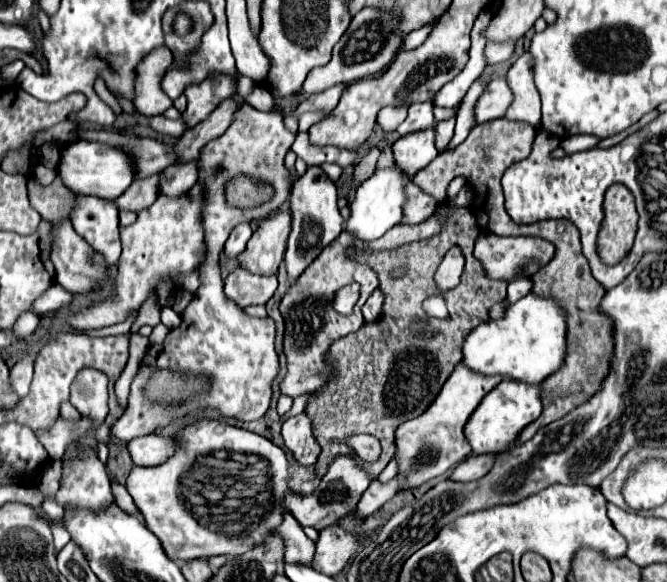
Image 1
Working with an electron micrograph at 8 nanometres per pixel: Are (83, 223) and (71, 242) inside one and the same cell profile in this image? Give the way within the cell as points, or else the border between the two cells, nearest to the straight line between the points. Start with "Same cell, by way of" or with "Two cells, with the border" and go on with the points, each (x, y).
Two cells, with the border (69, 218), (71, 220), (71, 225), (74, 227), (74, 230), (96, 252), (99, 252), (104, 257), (108, 269)

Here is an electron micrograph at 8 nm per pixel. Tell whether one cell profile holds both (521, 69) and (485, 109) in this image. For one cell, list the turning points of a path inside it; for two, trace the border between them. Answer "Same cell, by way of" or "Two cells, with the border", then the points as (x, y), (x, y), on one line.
Two cells, with the border (504, 117), (514, 101), (514, 93), (505, 77)

